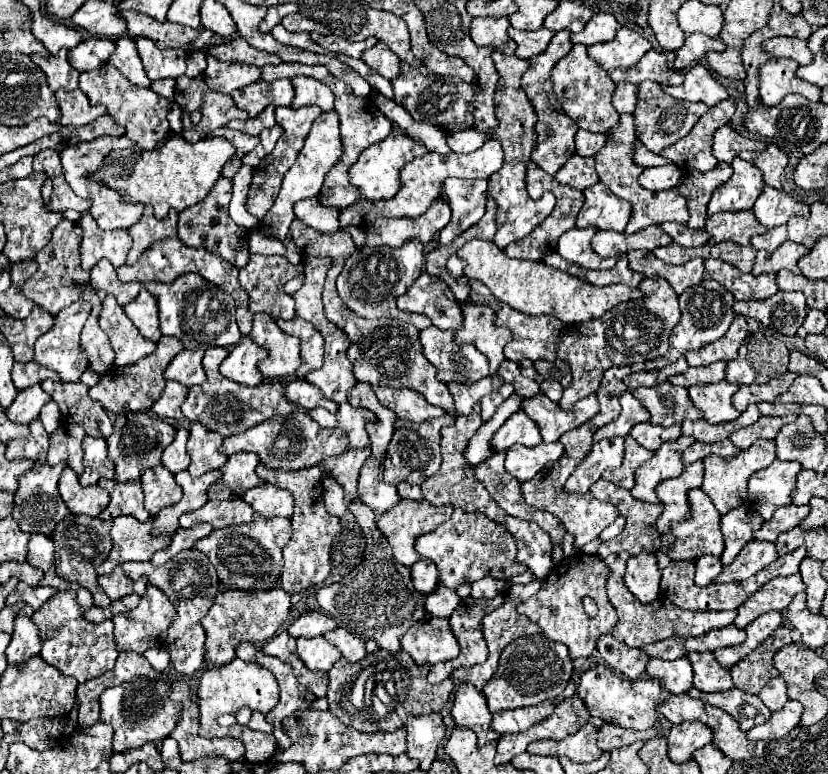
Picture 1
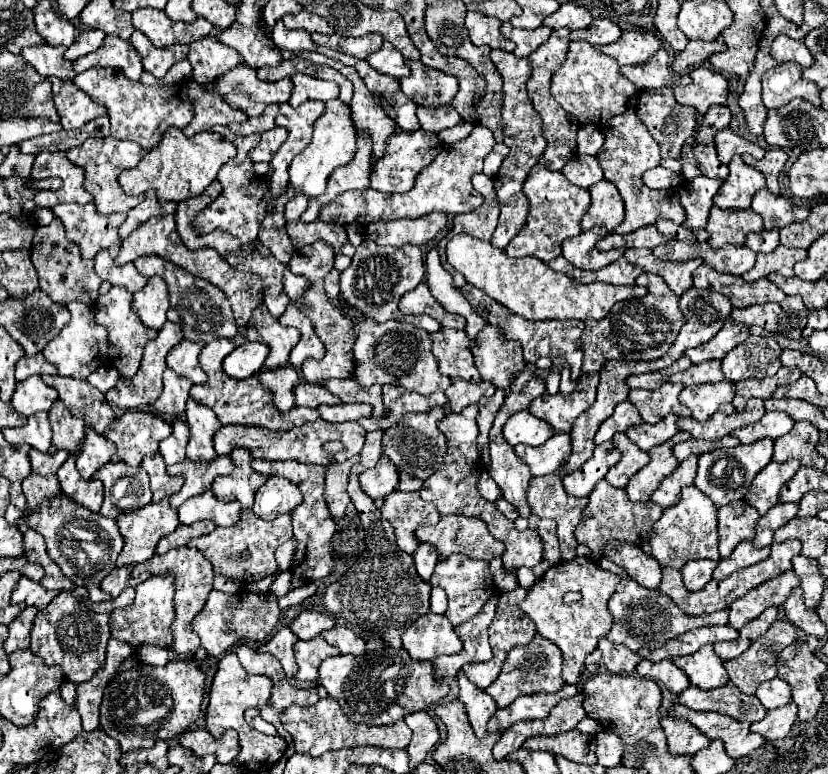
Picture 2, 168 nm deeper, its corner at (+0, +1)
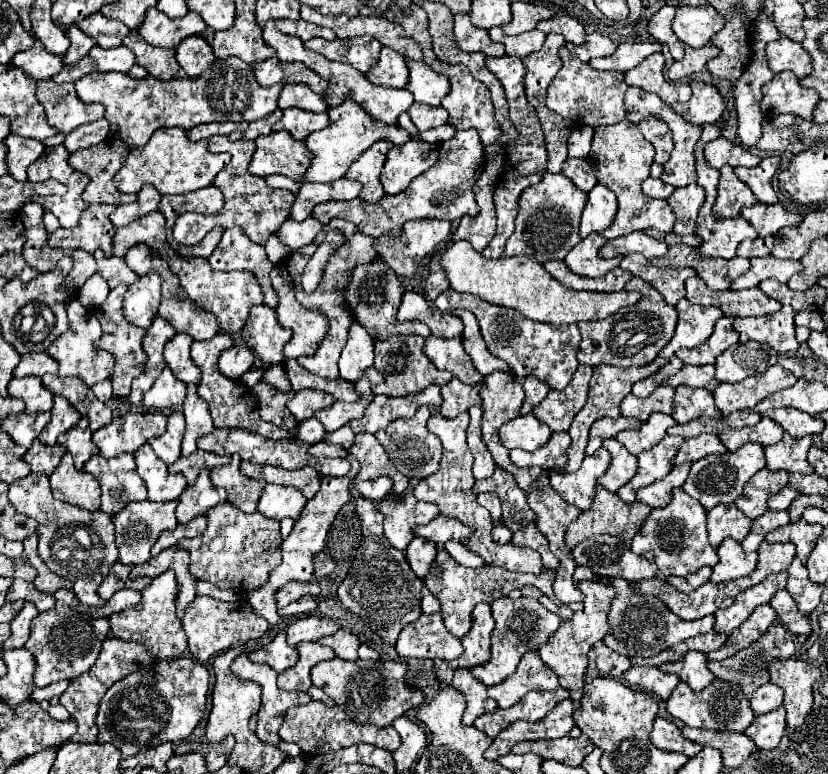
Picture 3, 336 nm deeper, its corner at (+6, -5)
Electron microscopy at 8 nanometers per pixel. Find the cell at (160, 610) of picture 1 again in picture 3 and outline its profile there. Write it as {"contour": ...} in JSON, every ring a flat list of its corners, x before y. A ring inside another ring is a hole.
{"contour":[[167,570,161,576,153,578,151,586,147,586,141,592,141,602,135,608,129,608,127,612,115,612,115,616,109,616,113,636,127,642,143,644,157,660,183,656,187,650,187,636,175,614,175,594,177,594,175,572]]}

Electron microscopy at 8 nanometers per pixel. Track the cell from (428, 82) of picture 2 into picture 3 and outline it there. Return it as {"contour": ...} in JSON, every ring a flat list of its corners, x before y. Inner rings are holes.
{"contour":[[405,60,409,68,407,90,415,96,415,102,423,102,429,106,441,106,443,96,449,92,447,76,435,74,425,62]]}

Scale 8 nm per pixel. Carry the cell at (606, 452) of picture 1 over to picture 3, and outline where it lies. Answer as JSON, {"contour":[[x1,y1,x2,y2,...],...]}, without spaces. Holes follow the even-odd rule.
{"contour":[[599,448,593,456,587,456,583,460,583,466,577,472,571,474,551,472,549,480,551,486,561,494,561,498,567,504,577,506,579,510,587,510,591,508,597,480,603,476,603,472,607,472,609,464,611,464,609,452,605,448]]}

